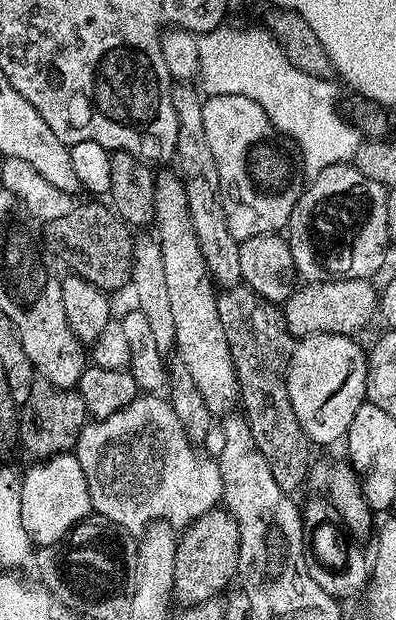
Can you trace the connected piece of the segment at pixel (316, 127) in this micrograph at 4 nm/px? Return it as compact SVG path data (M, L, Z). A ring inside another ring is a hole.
M230 26L213 27L198 35L201 90L207 96L239 95L260 104L264 113L268 113L274 130L298 146L307 176L319 175L337 163L350 163L360 142L360 131L355 124L354 128L346 123L345 117L338 112L335 84L328 79L300 73L300 69L284 57L269 31Z

